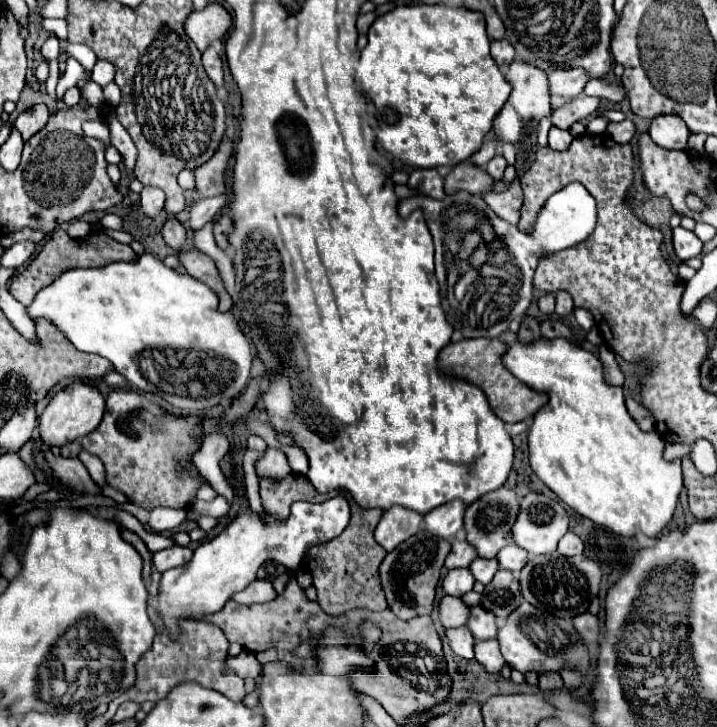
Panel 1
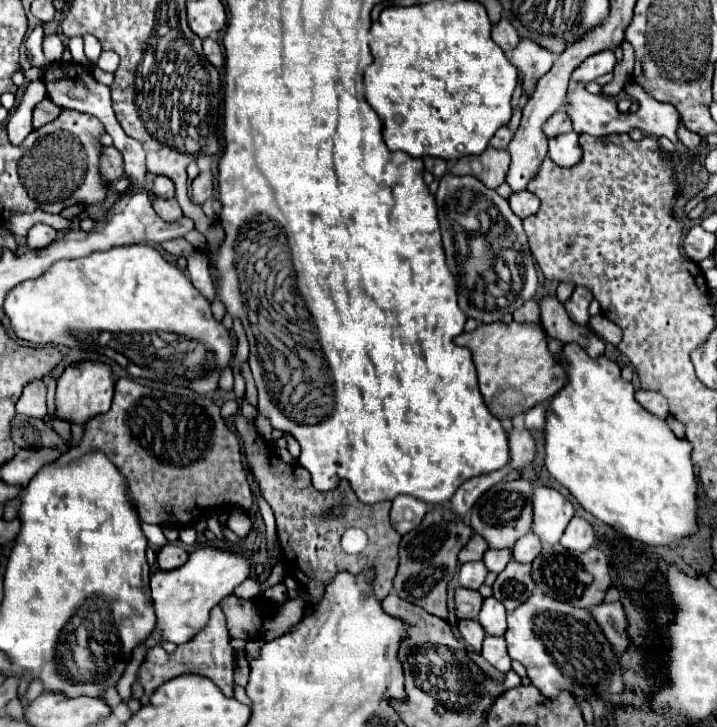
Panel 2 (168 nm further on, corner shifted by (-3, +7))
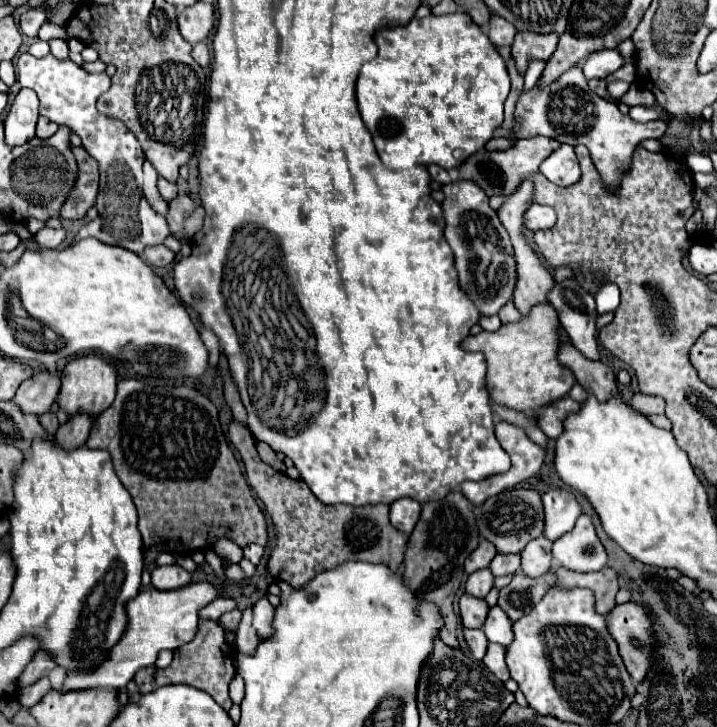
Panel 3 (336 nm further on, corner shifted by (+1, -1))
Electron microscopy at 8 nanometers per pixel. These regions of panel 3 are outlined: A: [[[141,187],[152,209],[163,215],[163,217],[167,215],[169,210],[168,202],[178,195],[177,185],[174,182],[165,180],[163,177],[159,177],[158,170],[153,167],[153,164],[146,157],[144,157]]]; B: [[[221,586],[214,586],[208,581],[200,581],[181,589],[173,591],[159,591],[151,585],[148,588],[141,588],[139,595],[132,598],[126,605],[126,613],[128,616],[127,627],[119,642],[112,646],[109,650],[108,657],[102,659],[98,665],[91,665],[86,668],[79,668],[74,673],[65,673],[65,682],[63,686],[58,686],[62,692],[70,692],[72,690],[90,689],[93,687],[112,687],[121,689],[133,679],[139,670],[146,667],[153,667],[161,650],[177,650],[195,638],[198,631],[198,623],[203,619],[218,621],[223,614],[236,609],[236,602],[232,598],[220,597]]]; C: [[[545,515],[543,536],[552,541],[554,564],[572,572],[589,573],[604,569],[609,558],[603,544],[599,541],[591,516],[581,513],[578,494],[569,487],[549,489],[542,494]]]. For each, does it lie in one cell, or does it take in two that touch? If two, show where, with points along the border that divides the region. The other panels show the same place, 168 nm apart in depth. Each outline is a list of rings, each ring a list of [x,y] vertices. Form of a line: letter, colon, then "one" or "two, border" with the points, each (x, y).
A: two, border (160, 177), (157, 180), (157, 189), (167, 203)
B: two, border (219, 597), (217, 596), (209, 601), (197, 613), (200, 620)
C: two, border (581, 513), (569, 531), (566, 531), (552, 541)

